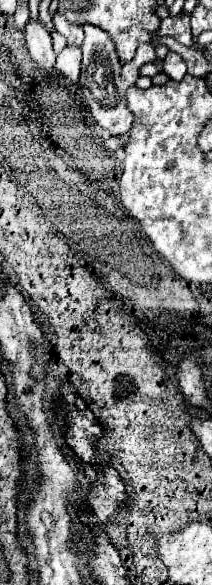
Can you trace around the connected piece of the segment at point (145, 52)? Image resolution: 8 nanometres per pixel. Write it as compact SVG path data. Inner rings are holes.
M84 24L82 28L86 38L82 44L82 68L80 68L80 78L74 94L84 104L84 114L88 116L88 120L94 120L108 136L126 134L132 128L132 112L128 112L126 108L126 90L128 86L134 86L134 82L138 80L140 66L154 60L154 64L160 64L162 68L162 60L155 60L158 59L155 49L152 43L147 42L138 47L131 62L122 65L108 32L92 24Z

